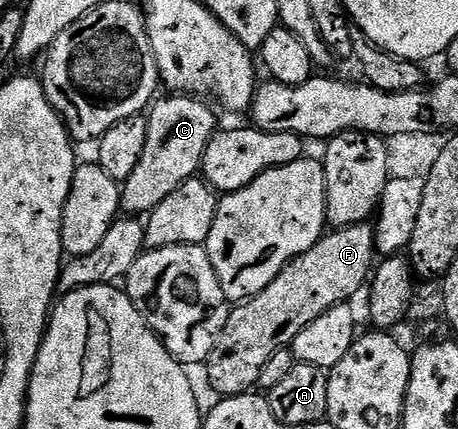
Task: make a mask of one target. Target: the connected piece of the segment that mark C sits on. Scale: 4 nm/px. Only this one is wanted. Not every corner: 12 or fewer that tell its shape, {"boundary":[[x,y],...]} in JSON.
{"boundary":[[197,95],[148,110],[121,208],[152,213],[202,168],[219,129]]}

